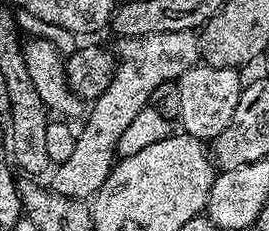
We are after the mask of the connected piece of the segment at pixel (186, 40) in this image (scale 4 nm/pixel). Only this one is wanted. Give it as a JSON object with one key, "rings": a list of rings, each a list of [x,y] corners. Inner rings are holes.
{"rings":[[[169,31],[161,35],[144,37],[121,37],[114,42],[115,74],[113,83],[96,101],[90,102],[89,112],[78,130],[75,146],[65,163],[54,166],[50,174],[50,188],[74,201],[95,196],[101,183],[110,175],[117,160],[121,134],[133,123],[141,110],[148,108],[149,95],[166,81],[178,81],[181,74],[200,64],[199,38],[192,31]],[[87,121],[87,122],[86,122]],[[55,173],[55,174],[54,174]]]}

